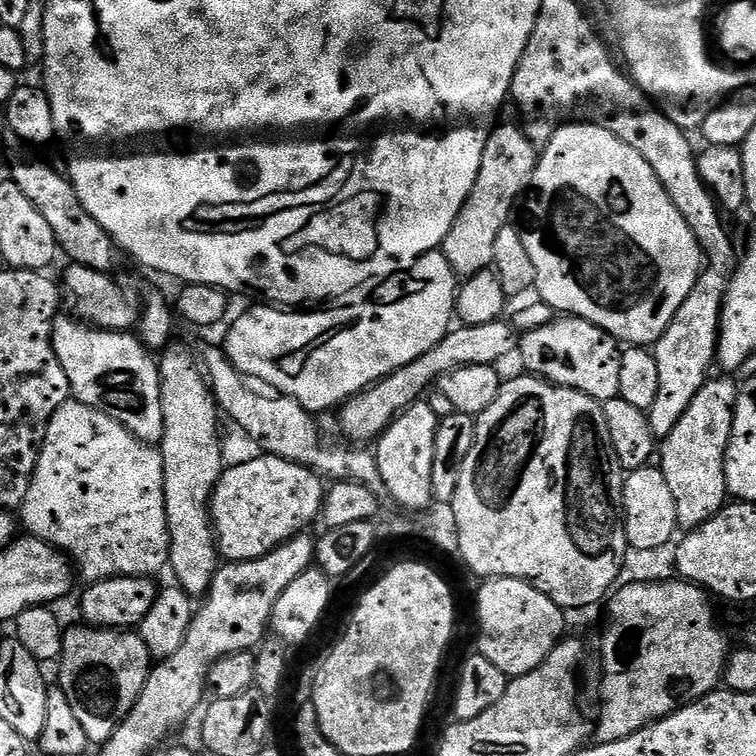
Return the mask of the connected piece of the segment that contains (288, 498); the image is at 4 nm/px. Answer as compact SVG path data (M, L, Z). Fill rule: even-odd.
M256 454L245 464L225 467L210 505L221 557L235 562L268 556L279 544L301 535L315 520L317 523L321 519L325 491L325 481L312 469L277 456Z

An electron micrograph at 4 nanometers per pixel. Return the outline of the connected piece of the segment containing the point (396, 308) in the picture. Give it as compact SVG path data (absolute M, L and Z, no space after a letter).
M443 251L428 252L418 258L407 274L412 277L412 296L400 300L400 304L384 304L384 308L352 308L347 312L305 317L276 315L256 306L233 322L222 347L243 376L269 384L273 393L296 400L308 412L321 414L327 408L339 409L344 401L402 370L402 366L414 362L426 350L434 350L453 327L458 277Z

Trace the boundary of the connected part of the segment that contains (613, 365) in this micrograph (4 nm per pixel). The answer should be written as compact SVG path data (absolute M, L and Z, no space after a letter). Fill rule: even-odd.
M567 314L546 326L525 331L518 340L518 357L531 375L561 388L573 388L601 402L615 400L620 395L618 370L621 351L621 345L613 336L590 322Z

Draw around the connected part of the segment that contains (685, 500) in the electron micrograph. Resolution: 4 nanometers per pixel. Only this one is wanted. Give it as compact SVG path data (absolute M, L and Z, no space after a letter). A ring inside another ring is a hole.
M724 379L728 380L705 380L702 390L694 394L694 402L686 406L686 414L678 418L678 426L663 437L658 448L658 467L670 485L670 494L674 494L678 525L684 530L702 526L714 518L729 499L724 459L734 426L738 384L732 381L735 379Z

